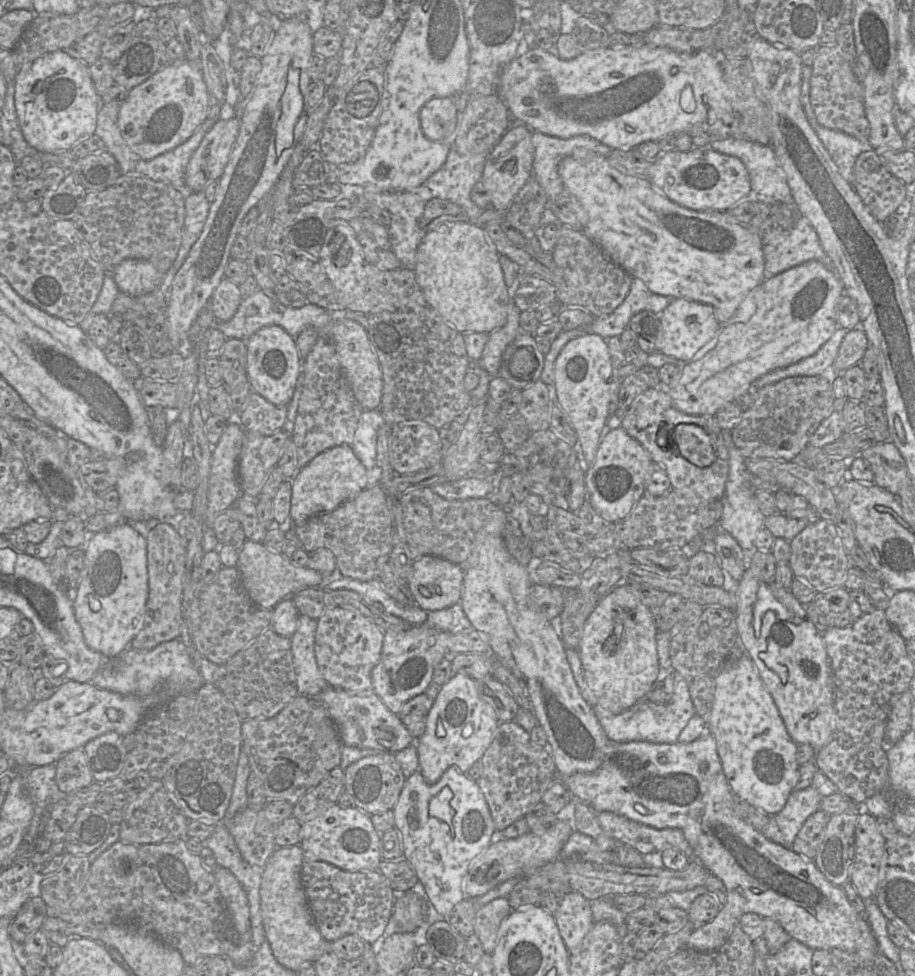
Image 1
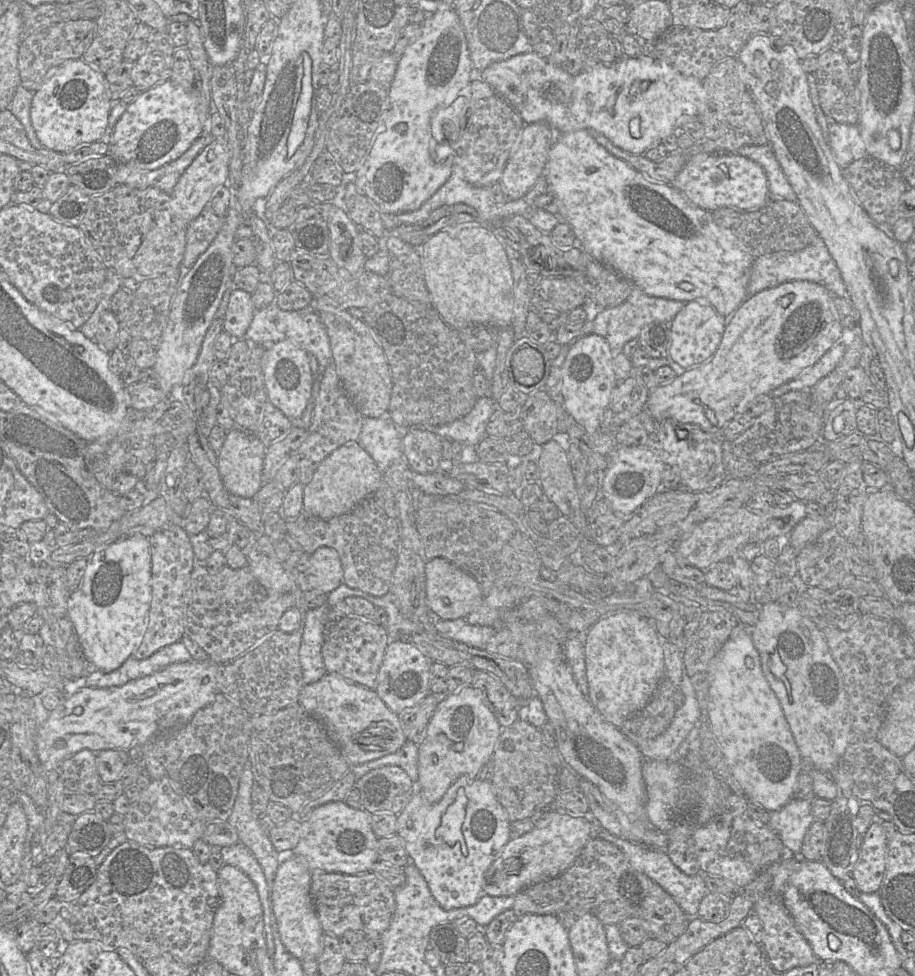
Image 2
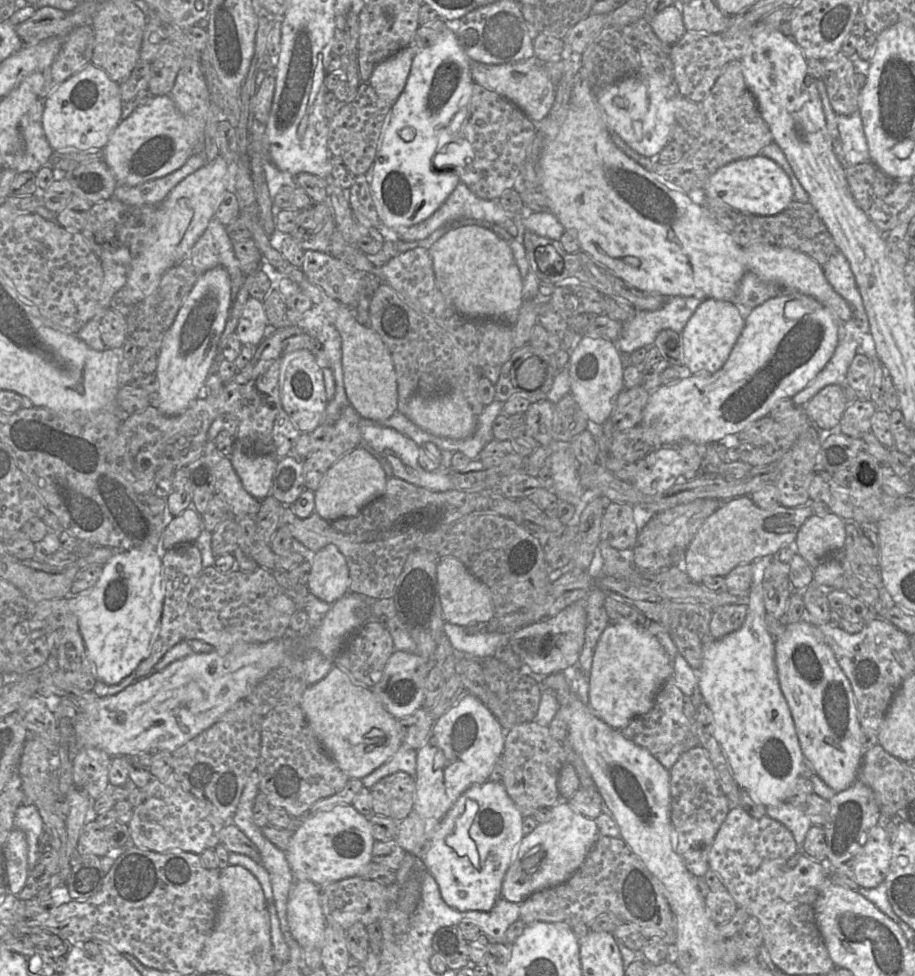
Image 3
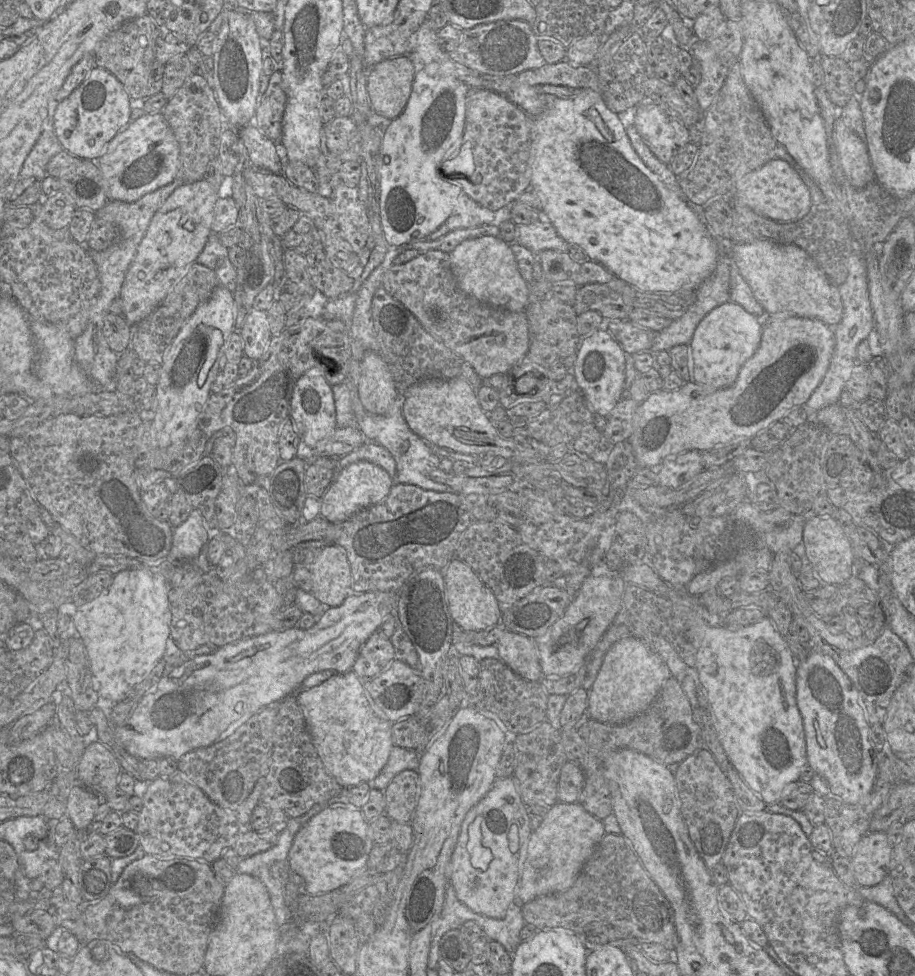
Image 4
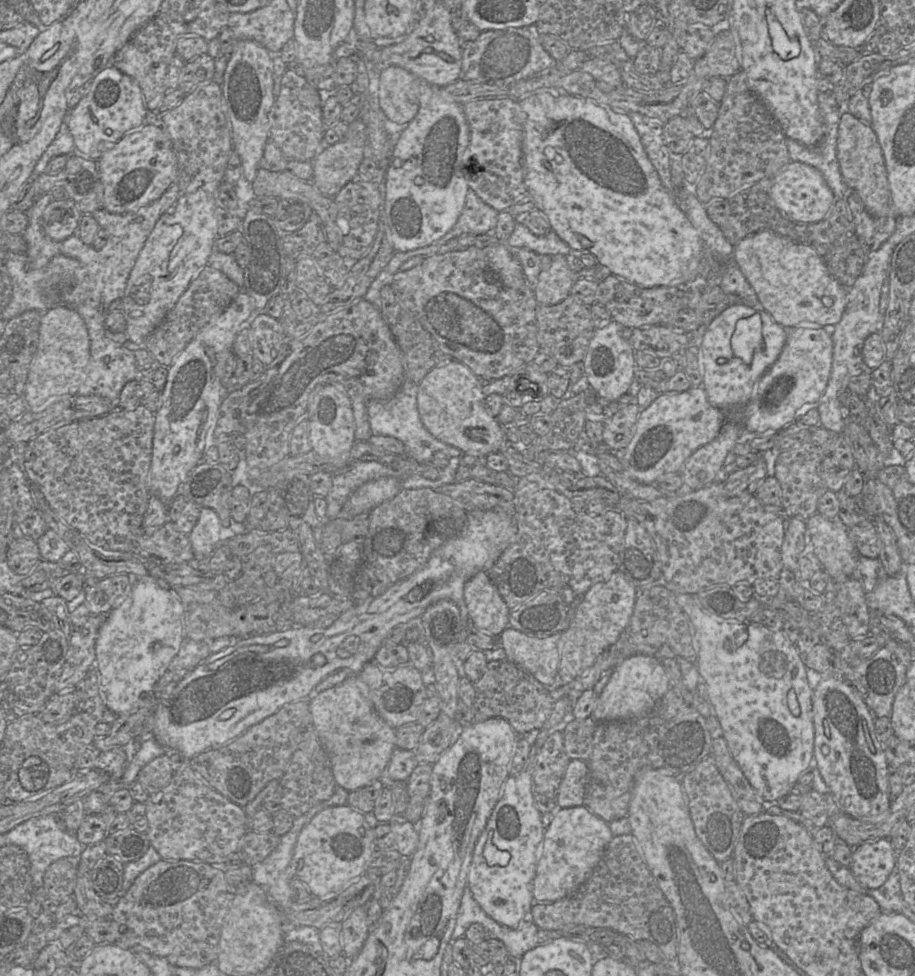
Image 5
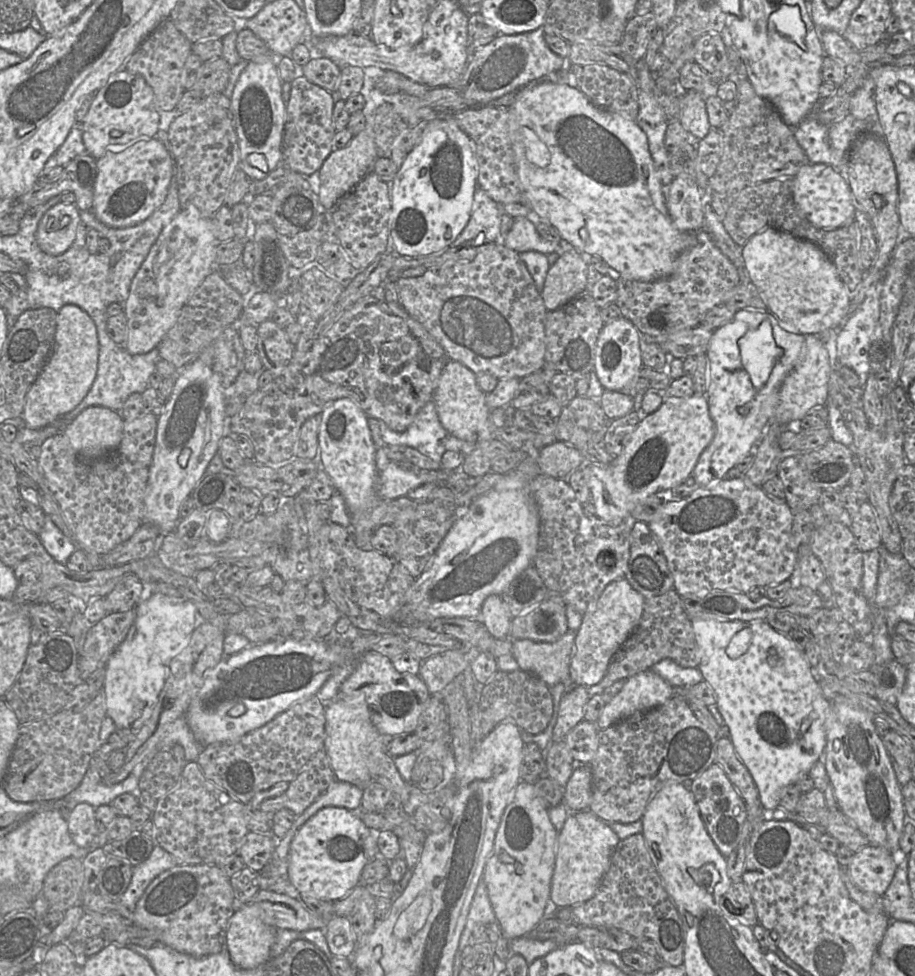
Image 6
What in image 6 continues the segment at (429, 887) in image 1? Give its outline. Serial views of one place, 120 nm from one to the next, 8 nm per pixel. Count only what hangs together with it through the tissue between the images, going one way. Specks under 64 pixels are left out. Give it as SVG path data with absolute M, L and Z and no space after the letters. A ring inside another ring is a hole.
M520 781L514 790L512 801L503 812L494 848L485 866L482 881L487 886L495 916L509 941L526 936L544 918L545 908L550 901L558 831L551 823L548 811L536 795L534 785Z

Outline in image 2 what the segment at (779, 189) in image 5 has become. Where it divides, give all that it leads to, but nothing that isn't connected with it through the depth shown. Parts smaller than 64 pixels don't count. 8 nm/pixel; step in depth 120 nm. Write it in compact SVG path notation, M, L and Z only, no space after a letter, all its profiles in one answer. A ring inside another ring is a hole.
M738 153L697 154L689 159L671 185L692 203L711 212L722 207L757 210L770 200L763 168Z

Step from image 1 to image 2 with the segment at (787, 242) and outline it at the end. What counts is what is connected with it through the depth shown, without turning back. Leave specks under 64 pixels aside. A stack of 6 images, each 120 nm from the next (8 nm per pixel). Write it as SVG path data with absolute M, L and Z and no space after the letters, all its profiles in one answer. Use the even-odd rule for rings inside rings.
M816 235L813 241L802 250L779 251L755 258L751 268L747 294L748 296L754 295L762 290L795 280L819 283L826 287L832 295L848 298L840 271L819 235Z

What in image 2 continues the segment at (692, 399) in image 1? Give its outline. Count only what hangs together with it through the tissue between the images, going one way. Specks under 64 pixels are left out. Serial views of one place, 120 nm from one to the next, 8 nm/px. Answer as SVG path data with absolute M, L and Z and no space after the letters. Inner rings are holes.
M805 280L788 281L748 296L732 317L726 317L721 343L712 358L650 391L646 409L657 421L672 419L696 424L708 432L722 432L736 415L747 411L757 396L769 394L794 379L835 344L843 326L837 319L833 296L823 285Z

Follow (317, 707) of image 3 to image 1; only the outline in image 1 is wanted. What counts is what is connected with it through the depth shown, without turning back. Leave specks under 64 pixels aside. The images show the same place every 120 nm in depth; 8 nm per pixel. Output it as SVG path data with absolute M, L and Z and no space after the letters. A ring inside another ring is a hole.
M328 686L317 697L328 711L342 744L396 753L415 743L398 715L392 713L375 692L348 692Z

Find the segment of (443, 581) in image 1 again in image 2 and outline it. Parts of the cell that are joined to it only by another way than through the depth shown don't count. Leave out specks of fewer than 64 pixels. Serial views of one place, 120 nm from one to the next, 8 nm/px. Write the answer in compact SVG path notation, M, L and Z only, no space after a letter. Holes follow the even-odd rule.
M445 558L426 561L425 591L428 609L439 619L466 618L483 603L483 591L475 578Z

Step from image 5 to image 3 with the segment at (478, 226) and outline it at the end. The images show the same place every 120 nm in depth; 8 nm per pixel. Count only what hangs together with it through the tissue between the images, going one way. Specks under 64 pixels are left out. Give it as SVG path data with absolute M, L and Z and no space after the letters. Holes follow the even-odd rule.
M459 182L440 208L425 221L408 227L394 229L401 241L416 241L428 238L446 224L459 220L486 221L501 224L507 220L518 220L524 214L507 212L497 200L482 199L464 183Z

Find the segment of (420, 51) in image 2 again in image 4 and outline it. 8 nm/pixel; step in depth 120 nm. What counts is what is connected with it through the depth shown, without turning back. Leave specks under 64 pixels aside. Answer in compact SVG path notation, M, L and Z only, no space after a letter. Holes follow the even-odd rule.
M423 67L422 69L417 70L415 74L412 92L403 113L396 119L393 119L386 128L380 149L380 167L378 172L380 183L379 200L381 224L389 245L402 246L411 241L427 239L427 237L437 230L452 214L455 203L463 190L461 186L456 183L454 179L455 176L445 176L440 172L440 166L443 162L454 159L459 154L459 150L449 150L449 147L447 148L445 145L445 141L450 141L451 137L452 144L454 143L454 146L457 146L458 143L462 141L462 139L459 138L464 137L466 129L466 100L469 92L470 88L465 83L458 81L453 77L430 76L425 72Z

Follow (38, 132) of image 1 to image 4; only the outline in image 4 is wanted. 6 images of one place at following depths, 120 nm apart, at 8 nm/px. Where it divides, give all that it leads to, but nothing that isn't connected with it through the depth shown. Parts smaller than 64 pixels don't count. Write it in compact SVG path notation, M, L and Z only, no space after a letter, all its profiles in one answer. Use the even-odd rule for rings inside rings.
M94 67L67 98L57 103L53 115L54 131L64 151L82 159L98 160L109 142L130 123L133 107L134 101L121 82L108 70Z

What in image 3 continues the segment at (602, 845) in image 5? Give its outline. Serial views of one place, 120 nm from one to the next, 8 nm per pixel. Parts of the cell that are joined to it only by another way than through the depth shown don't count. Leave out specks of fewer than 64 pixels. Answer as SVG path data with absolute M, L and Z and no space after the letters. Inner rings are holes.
M560 800L550 810L550 820L538 824L531 833L522 838L516 855L505 873L501 898L520 904L539 890L566 882L582 865L600 837L595 820L574 811L567 800Z

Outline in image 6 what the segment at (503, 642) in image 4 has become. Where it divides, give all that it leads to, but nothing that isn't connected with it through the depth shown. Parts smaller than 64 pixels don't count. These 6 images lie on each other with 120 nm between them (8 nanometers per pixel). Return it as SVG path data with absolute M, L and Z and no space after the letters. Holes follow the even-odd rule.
M568 629L554 642L537 642L530 639L512 640L512 656L519 668L536 675L548 686L568 677L576 631Z

